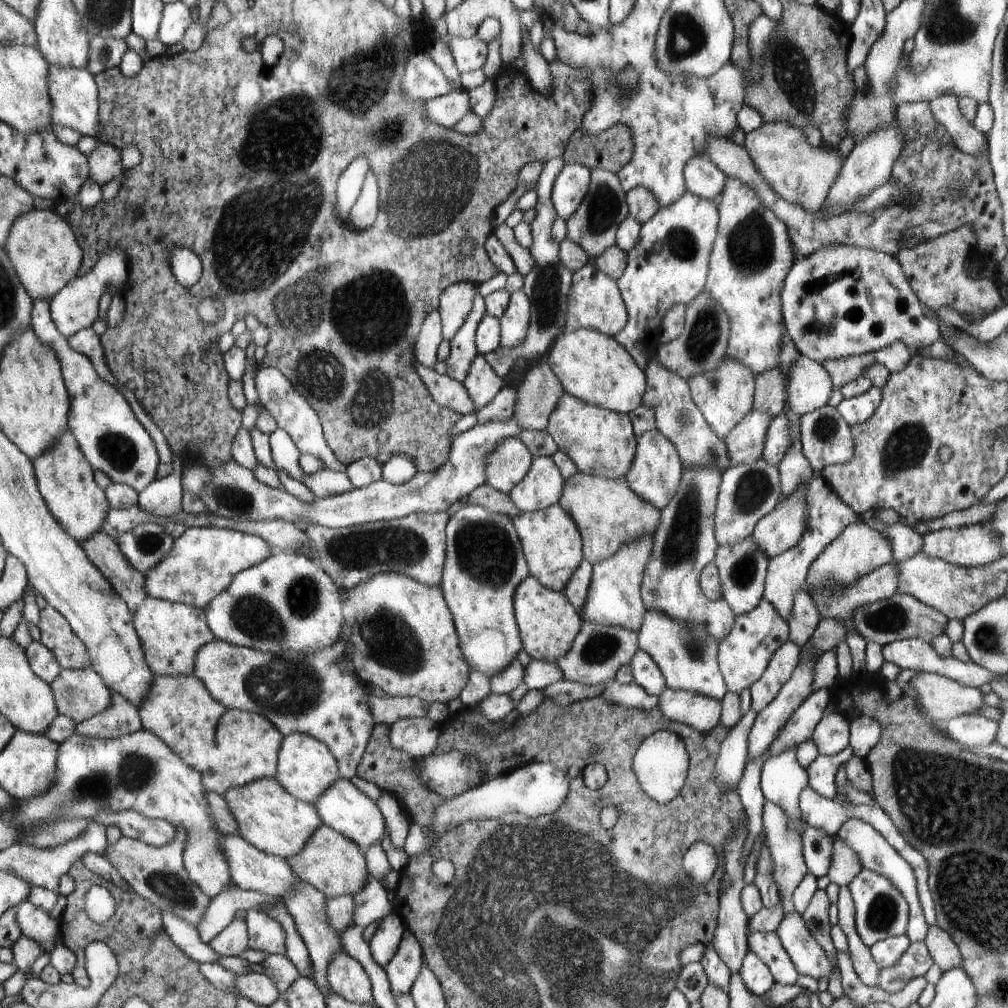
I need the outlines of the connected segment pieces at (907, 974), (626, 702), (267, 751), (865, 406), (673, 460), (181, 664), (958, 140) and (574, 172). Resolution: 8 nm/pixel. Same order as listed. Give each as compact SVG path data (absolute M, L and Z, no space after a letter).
M924 941L910 942L908 950L894 967L881 969L879 986L888 994L900 992L911 980L924 977L933 964L934 959Z
M612 680L608 684L600 697L604 697L624 708L646 710L658 706L658 696L646 692L636 681L621 685L618 681Z
M226 709L219 718L216 727L216 746L218 746L218 762L220 758L226 760L222 772L218 772L218 764L214 770L206 770L206 766L196 766L194 770L202 775L202 782L206 791L223 794L232 787L242 786L261 778L275 778L277 771L278 751L283 734L267 719L258 713L251 713L240 709Z
M872 386L864 394L843 399L837 409L841 417L852 426L866 422L878 408L881 398L881 389Z
M656 428L637 437L635 455L624 478L638 498L662 510L676 492L682 471L683 460L676 452L676 447Z
M148 596L133 614L133 625L140 639L146 664L153 675L175 677L192 673L195 652L214 639L205 609Z
M956 95L933 98L929 109L950 134L955 147L966 155L987 155L987 138L960 112Z
M565 164L558 173L551 190L557 216L568 220L587 193L591 170L581 164Z

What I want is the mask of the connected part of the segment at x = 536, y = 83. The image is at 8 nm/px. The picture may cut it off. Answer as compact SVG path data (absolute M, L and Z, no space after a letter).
M524 23L521 24L521 55L524 58L524 74L529 85L540 94L549 95L552 88L552 75L547 60L532 46L529 30Z

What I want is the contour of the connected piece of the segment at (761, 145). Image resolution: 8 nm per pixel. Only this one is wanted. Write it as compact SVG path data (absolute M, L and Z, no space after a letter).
M766 123L752 132L747 132L743 147L756 172L778 196L811 213L816 213L821 208L843 165L838 148L826 149L822 145L813 147L806 141L801 129L784 123Z

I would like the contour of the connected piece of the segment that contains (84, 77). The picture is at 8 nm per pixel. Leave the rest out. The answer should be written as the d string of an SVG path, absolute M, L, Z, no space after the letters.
M48 64L47 87L51 100L51 122L55 129L72 128L82 136L93 136L98 140L99 119L97 118L98 89L95 78L88 69L62 68Z

